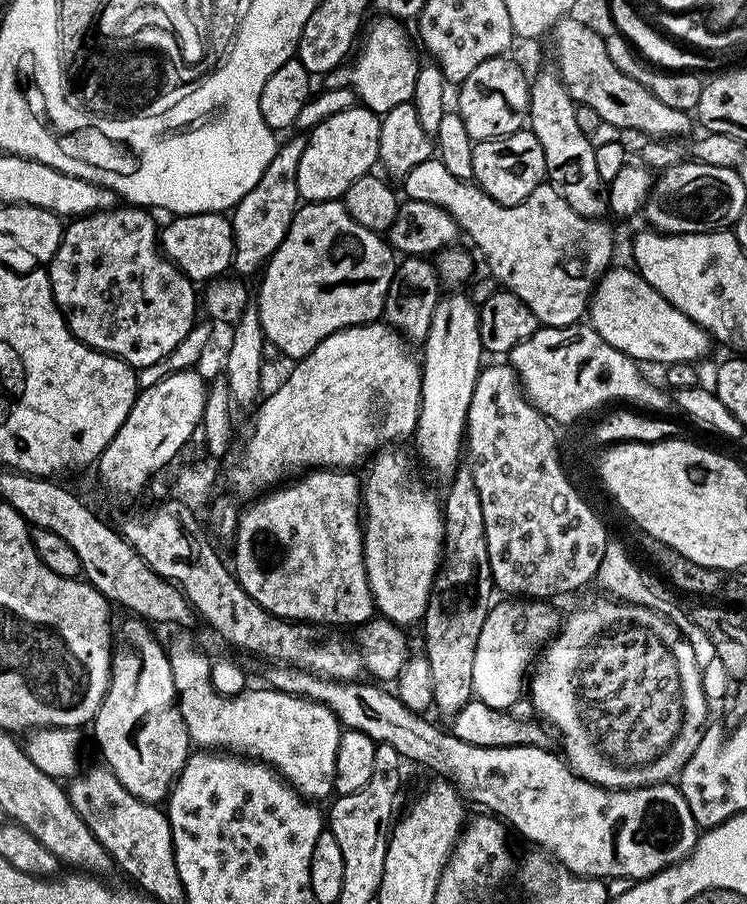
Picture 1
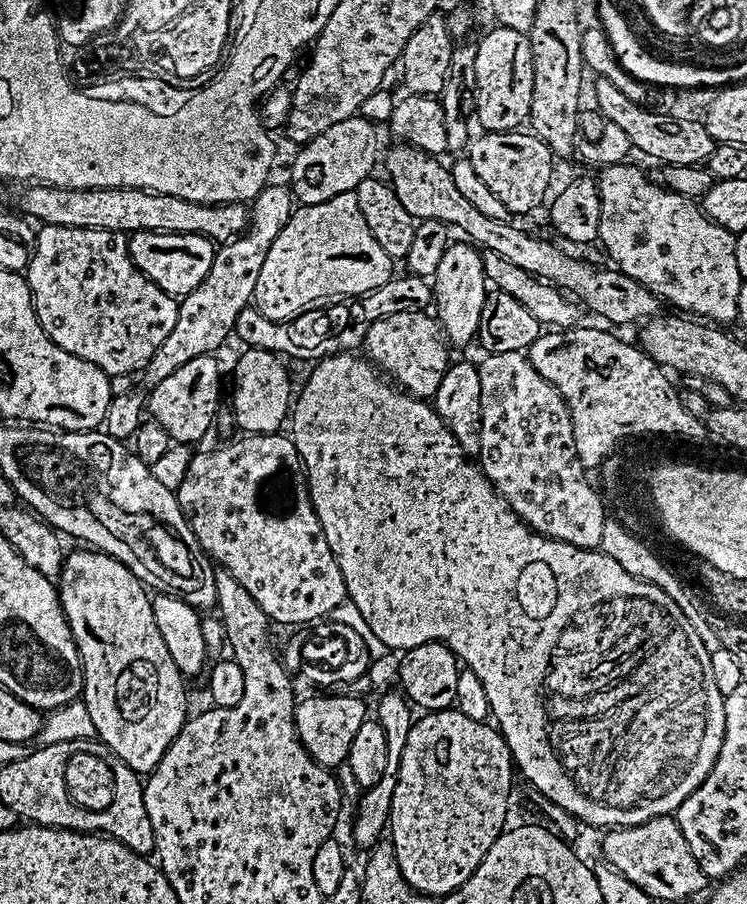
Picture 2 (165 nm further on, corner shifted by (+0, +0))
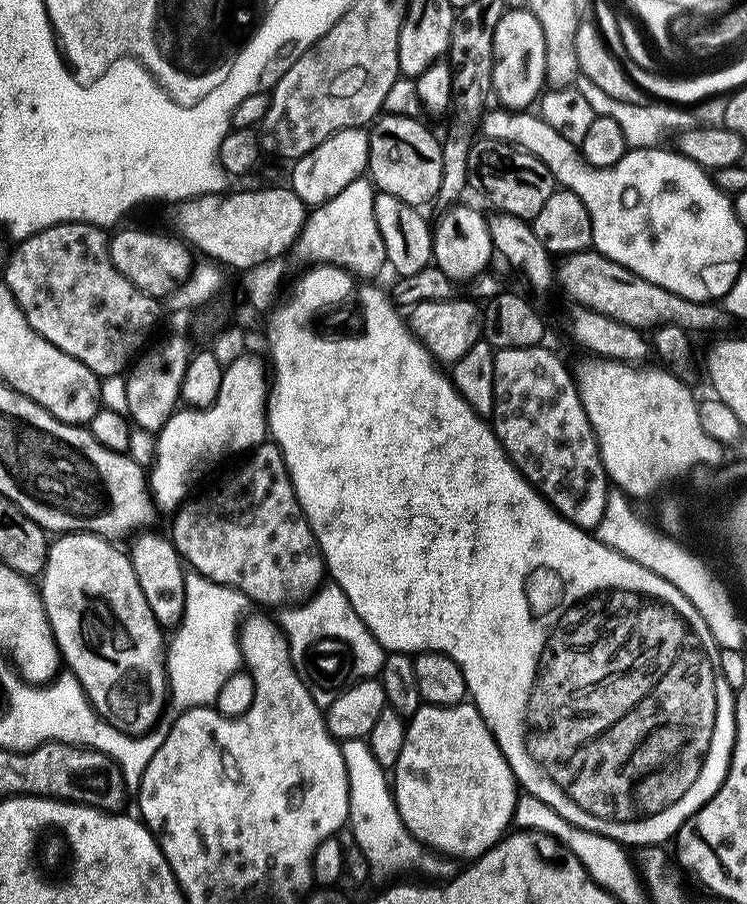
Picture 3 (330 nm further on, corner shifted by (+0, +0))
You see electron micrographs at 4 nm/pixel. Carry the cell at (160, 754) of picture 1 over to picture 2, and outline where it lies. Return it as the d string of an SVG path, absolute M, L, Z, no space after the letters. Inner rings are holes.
M84 550L88 552L69 551L64 558L64 569L61 570L58 577L58 591L60 593L60 605L64 611L66 622L72 631L72 637L76 643L76 649L80 655L80 665L84 667L84 691L82 693L82 702L86 710L90 710L90 722L94 722L94 730L101 744L104 744L111 752L118 754L130 770L137 774L147 774L154 771L158 762L162 762L162 754L174 742L176 735L182 730L184 721L190 715L188 709L188 696L184 693L185 677L181 676L178 666L174 666L174 658L170 658L170 650L166 650L166 642L162 634L158 634L158 622L154 622L154 610L152 609L152 596L149 589L141 584L132 571L125 564L118 562L113 556L107 556L105 552L99 550Z

